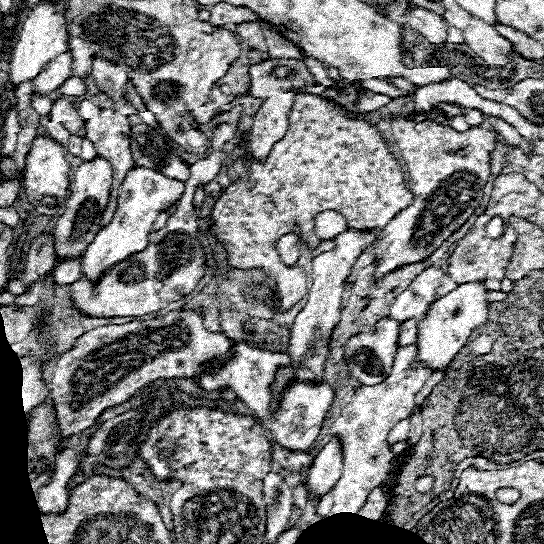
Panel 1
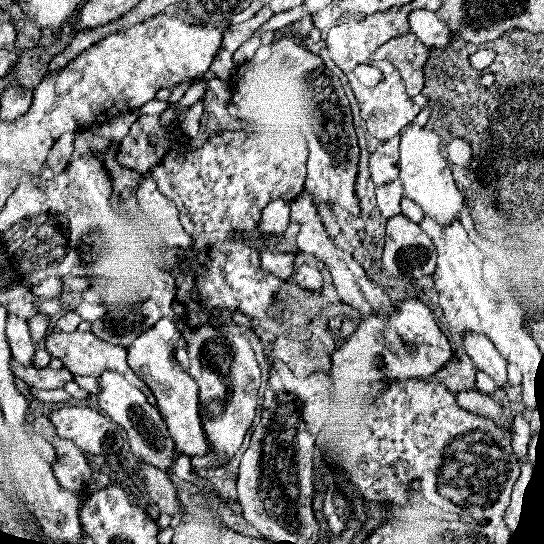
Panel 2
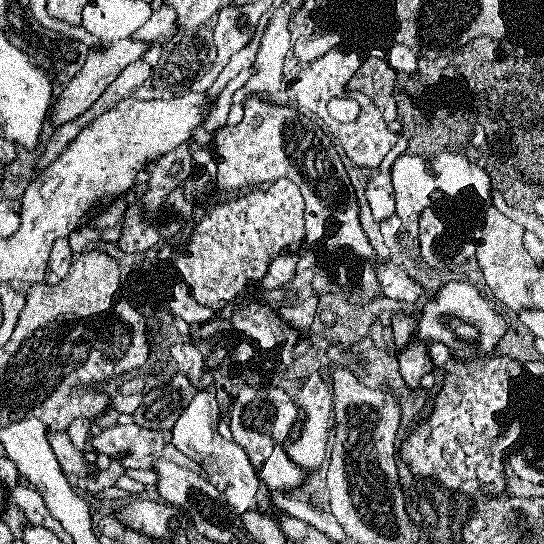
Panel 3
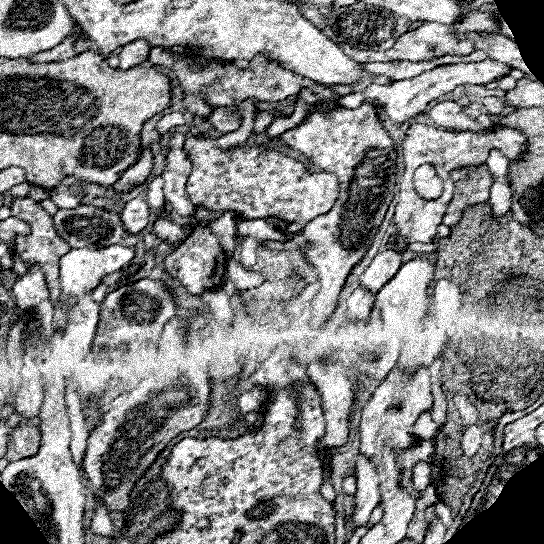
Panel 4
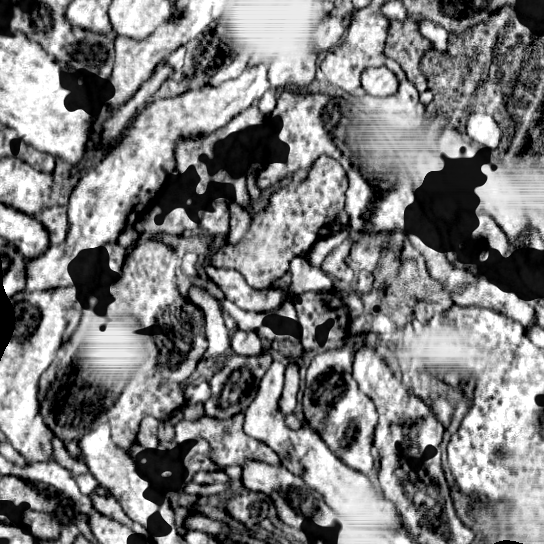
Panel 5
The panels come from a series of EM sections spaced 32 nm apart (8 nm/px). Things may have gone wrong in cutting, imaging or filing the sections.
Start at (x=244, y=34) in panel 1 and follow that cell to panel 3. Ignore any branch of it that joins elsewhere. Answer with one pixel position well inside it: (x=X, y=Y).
(x=80, y=239)

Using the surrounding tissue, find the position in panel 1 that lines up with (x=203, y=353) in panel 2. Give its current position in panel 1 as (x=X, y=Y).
(x=174, y=235)

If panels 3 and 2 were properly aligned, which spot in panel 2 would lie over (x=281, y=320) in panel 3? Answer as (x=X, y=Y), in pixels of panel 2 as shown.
(x=260, y=264)

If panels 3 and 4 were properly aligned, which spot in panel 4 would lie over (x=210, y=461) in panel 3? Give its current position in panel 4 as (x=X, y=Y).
(x=69, y=299)

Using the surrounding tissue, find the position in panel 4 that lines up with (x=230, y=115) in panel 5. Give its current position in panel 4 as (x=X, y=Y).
(x=319, y=75)

